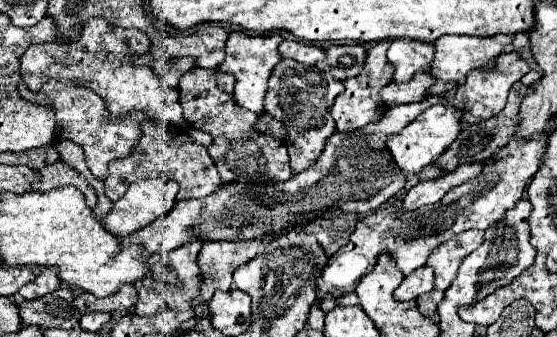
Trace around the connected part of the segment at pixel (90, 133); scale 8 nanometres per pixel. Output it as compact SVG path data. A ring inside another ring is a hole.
M24 80L18 82L18 92L28 102L36 102L40 106L50 106L56 110L56 128L54 128L54 142L56 140L70 140L82 146L86 156L86 166L90 168L92 176L98 180L106 180L108 176L108 162L128 156L136 148L136 140L140 140L140 124L144 120L150 120L144 112L132 112L126 116L116 116L112 122L106 122L106 116L110 116L106 102L94 94L92 90L78 86L74 82L60 82L60 80L48 80L40 92L30 92Z

